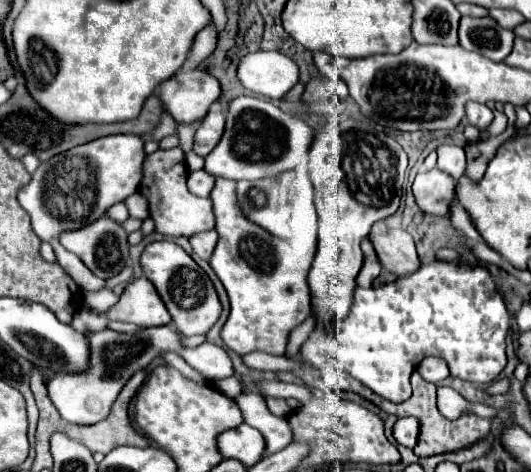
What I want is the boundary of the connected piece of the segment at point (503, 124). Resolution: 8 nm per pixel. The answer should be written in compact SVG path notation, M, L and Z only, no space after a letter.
M493 111L493 115L495 115L495 119L493 119L493 123L487 127L487 133L489 135L499 135L499 133L503 133L505 129L507 129L507 115L503 113L503 111Z

